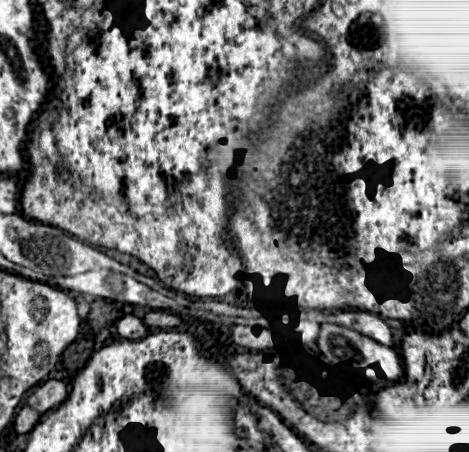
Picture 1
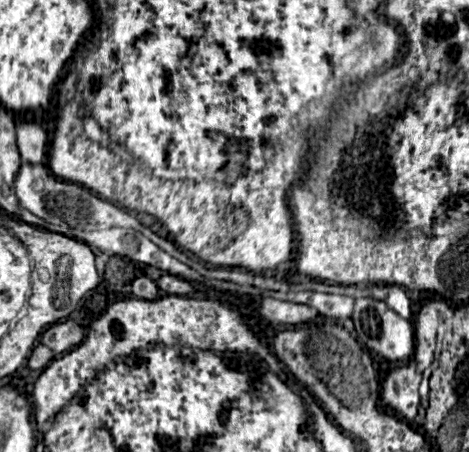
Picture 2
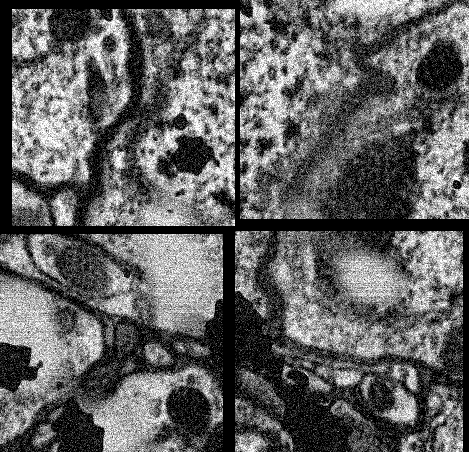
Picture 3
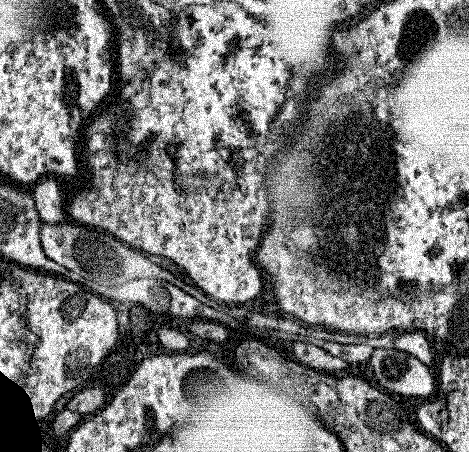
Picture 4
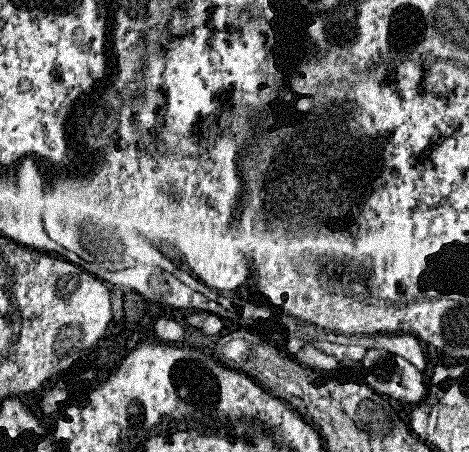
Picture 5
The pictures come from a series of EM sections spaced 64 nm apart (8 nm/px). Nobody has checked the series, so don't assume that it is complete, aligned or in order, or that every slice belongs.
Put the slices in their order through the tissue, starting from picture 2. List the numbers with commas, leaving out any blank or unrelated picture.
2, 1, 3, 4, 5

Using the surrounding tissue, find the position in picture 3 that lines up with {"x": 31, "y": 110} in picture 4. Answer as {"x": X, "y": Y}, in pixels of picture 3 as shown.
{"x": 56, "y": 122}

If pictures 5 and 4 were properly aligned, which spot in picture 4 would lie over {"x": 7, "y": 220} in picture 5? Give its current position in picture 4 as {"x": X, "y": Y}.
{"x": 9, "y": 245}

